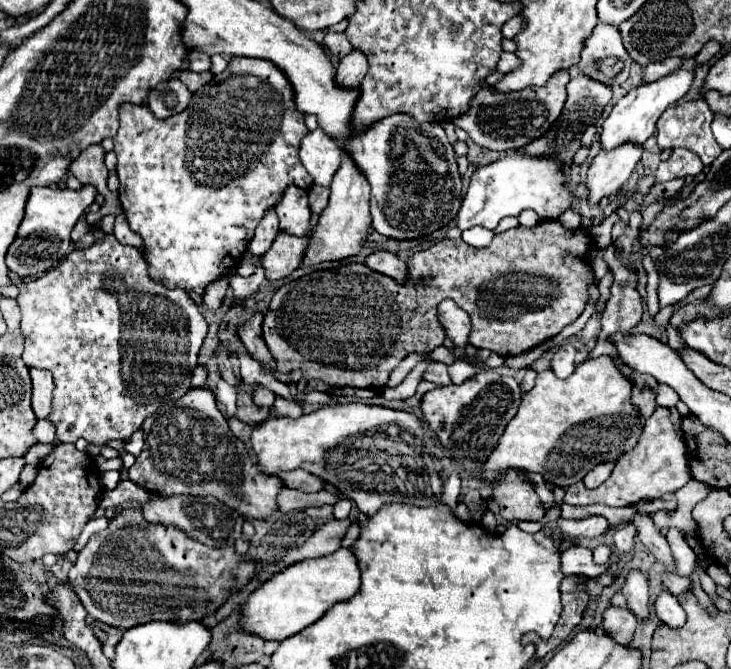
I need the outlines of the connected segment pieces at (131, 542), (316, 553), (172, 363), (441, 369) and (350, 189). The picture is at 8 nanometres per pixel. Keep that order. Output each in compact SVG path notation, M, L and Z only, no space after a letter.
M123 508L113 520L109 520L109 526L103 532L89 538L87 546L79 552L75 564L69 570L71 586L85 606L89 618L121 630L129 630L151 620L203 620L217 612L217 608L227 602L233 590L241 590L255 576L257 566L247 554L241 556L235 548L207 548L205 544L189 538L183 530L177 530L177 526L151 524L145 522L141 514L129 520L129 508Z
M329 520L325 522L301 548L293 548L289 550L281 560L271 562L267 566L269 574L275 574L295 562L303 562L309 558L319 558L319 556L327 556L331 552L335 552L337 548L341 548L341 538L347 530L351 522L349 520Z
M113 234L105 236L103 240L97 240L91 248L87 250L73 250L71 254L65 256L65 260L55 266L53 270L45 272L41 278L31 280L27 284L21 286L19 296L17 296L17 304L21 308L21 332L25 336L25 352L23 352L23 362L29 368L47 368L49 372L53 372L53 380L55 380L55 392L53 392L53 412L49 416L49 420L53 420L55 428L57 428L57 440L61 442L77 442L79 438L85 438L91 444L103 446L107 440L129 440L129 436L139 430L139 426L143 424L143 420L147 416L151 416L167 398L177 400L181 398L181 394L185 394L191 388L191 374L193 368L197 366L197 354L199 348L207 336L207 322L201 316L199 308L195 306L195 302L189 298L187 292L183 290L169 290L165 286L161 286L159 282L149 278L147 272L147 264L143 260L143 254L135 248L135 246L125 246L119 244L115 240Z
M433 362L427 366L427 370L423 372L423 380L427 382L433 382L437 386L447 386L451 382L449 374L447 374L447 366L441 364L441 362Z
M343 152L341 168L337 170L333 184L331 184L331 196L327 208L321 212L317 226L311 232L311 242L305 250L303 264L313 266L319 262L331 262L331 260L345 260L355 254L359 254L371 226L371 214L369 214L369 182L363 178L361 170L355 166L355 162L349 158L349 154Z

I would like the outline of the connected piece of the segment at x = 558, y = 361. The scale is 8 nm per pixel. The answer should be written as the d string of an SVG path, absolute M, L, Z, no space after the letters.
M563 342L555 350L555 354L551 358L553 374L557 378L569 378L573 374L573 370L575 370L575 362L573 360L575 360L575 348L571 346L571 342Z

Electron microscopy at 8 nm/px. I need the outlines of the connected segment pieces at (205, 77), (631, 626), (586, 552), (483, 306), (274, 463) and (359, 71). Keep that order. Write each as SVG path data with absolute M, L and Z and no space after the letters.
M181 70L179 72L179 80L191 90L197 92L201 86L205 86L211 80L211 72L189 72L189 70Z
M609 606L603 614L603 630L621 646L629 646L633 640L633 632L637 628L637 618L627 608Z
M573 546L569 550L565 550L561 554L561 568L565 576L571 574L579 574L579 576L587 576L587 578L595 578L599 574L603 574L613 563L616 563L618 558L615 553L611 554L610 560L603 564L595 564L591 550L583 548L583 546Z
M551 220L539 222L535 228L517 226L497 234L487 248L473 248L463 240L447 238L429 250L411 256L409 280L405 284L397 284L365 264L311 272L295 282L287 282L275 292L271 306L265 312L263 338L277 360L279 372L299 368L305 380L317 378L331 386L351 386L353 382L357 388L381 388L405 356L415 352L425 356L443 344L445 332L435 318L435 310L441 300L451 298L471 316L471 336L467 340L471 346L487 348L501 356L517 356L551 340L581 316L589 300L589 286L591 282L595 284L597 278L595 274L571 272L563 264L563 258L575 256L589 262L589 252L593 248L595 244L589 230L567 230L561 222Z
M341 402L335 406L321 406L315 412L303 414L297 420L291 418L269 418L255 426L251 434L251 444L257 454L259 466L267 474L277 474L281 470L303 468L327 484L333 484L345 498L357 504L363 514L375 514L383 504L403 502L413 506L435 506L447 504L457 506L459 496L459 472L455 462L423 426L421 418L411 412L391 410L385 406L369 406L361 402Z
M361 50L349 52L337 66L337 82L347 88L359 86L365 74L367 74L367 58L365 54L361 54Z

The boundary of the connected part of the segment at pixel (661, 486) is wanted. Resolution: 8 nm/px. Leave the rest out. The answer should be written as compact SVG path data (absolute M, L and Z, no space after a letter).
M657 406L651 418L645 422L641 432L641 442L617 460L613 474L595 490L585 488L583 482L577 482L567 488L565 502L573 506L587 506L587 504L607 504L607 506L631 506L640 500L660 499L665 494L673 494L683 488L691 480L689 462L687 462L687 448L681 436L677 434L671 418L669 408Z

